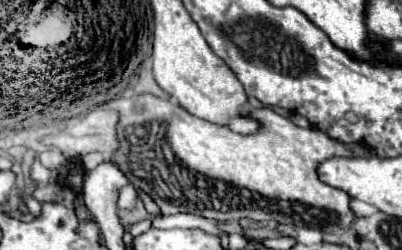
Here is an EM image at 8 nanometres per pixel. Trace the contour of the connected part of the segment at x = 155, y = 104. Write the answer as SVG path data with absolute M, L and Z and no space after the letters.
M140 94L124 100L112 100L104 104L106 110L116 110L120 120L116 136L120 148L110 156L114 164L126 174L128 182L146 192L160 208L164 216L188 212L210 220L274 220L278 224L290 224L296 228L314 228L322 232L346 230L354 216L350 212L350 196L338 188L332 188L318 180L318 164L332 156L370 156L372 152L362 144L342 144L318 128L300 128L292 120L278 116L270 108L250 110L250 118L258 120L260 128L254 134L236 134L228 126L206 122L182 106L162 100L152 94Z

